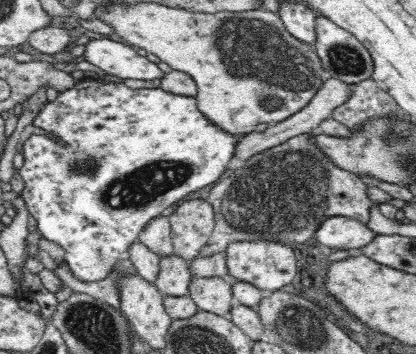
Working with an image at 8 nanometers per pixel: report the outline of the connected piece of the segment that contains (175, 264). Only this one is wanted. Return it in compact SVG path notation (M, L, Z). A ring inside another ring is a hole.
M175 253L160 257L160 271L153 283L162 295L185 295L188 293L191 281L191 262L177 256Z

